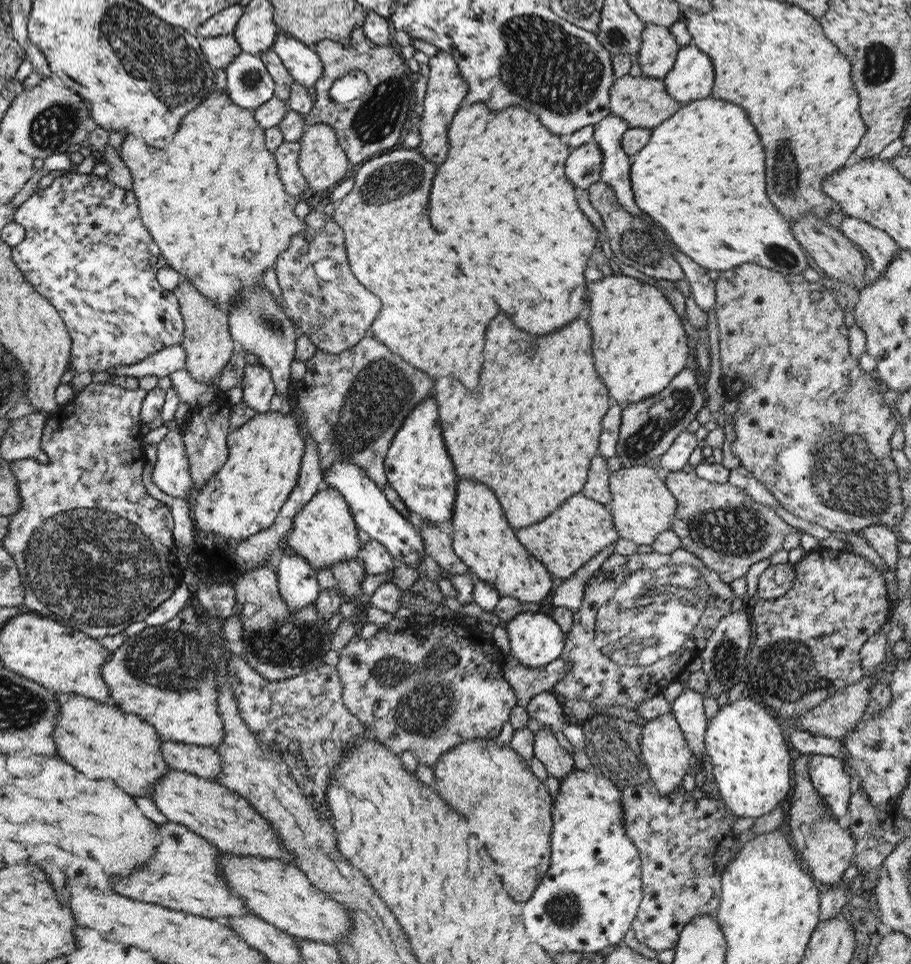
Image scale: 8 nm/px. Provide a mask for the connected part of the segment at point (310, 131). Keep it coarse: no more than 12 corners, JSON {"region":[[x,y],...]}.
{"region":[[327,124],[306,126],[297,168],[308,194],[327,190],[352,166]]}

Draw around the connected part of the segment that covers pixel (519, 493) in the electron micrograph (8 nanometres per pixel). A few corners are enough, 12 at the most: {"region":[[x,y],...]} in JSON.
{"region":[[497,314],[455,474],[515,531],[580,493],[609,406],[591,330]]}

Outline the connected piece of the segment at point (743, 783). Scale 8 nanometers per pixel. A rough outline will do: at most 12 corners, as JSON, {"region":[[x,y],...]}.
{"region":[[751,699],[707,720],[725,808],[756,818],[788,800],[789,746]]}

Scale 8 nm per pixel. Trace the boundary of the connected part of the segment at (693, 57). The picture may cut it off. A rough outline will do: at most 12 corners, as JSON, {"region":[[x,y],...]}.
{"region":[[693,44],[678,49],[662,79],[681,104],[710,96],[711,59]]}

